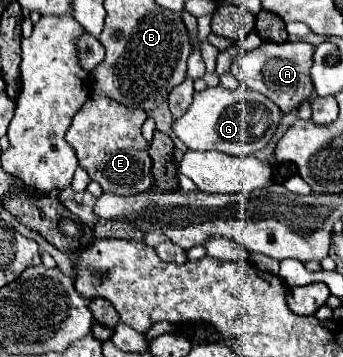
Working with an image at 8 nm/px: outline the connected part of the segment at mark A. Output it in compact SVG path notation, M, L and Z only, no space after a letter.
M306 41L262 43L254 51L242 51L240 55L236 55L230 69L244 87L260 91L262 95L272 99L284 113L288 113L294 107L298 107L302 101L306 101L314 91L310 83L310 73L308 73L312 63L312 53L314 53L314 45Z

